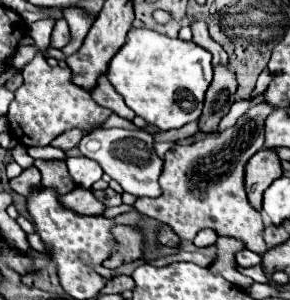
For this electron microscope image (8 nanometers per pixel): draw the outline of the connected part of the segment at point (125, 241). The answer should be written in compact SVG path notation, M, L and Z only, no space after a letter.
M115 226L113 228L117 240L119 240L119 250L111 254L111 258L107 258L107 268L117 268L125 262L137 260L143 256L145 252L145 242L143 242L143 232L139 228L133 226Z

